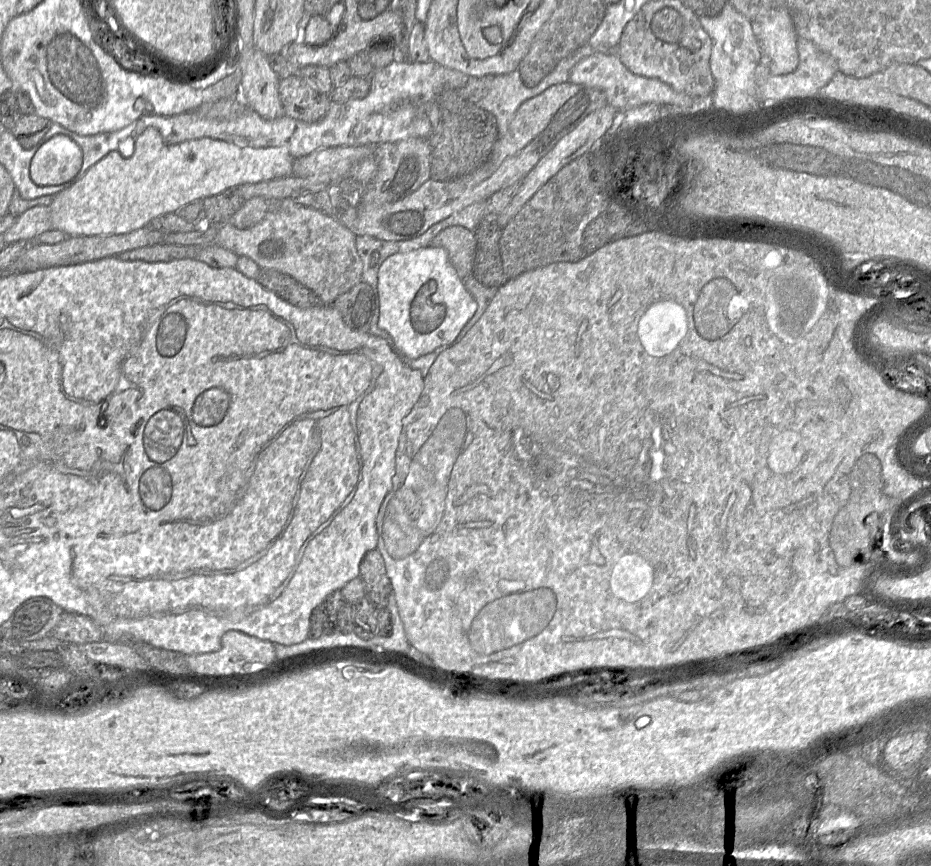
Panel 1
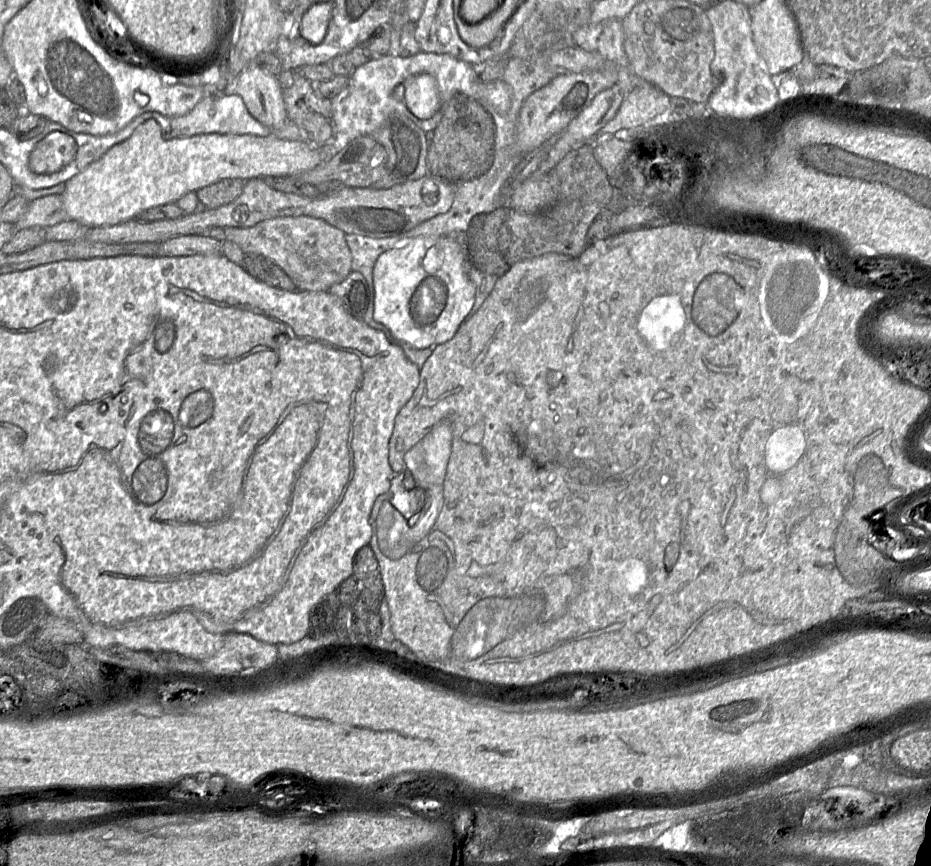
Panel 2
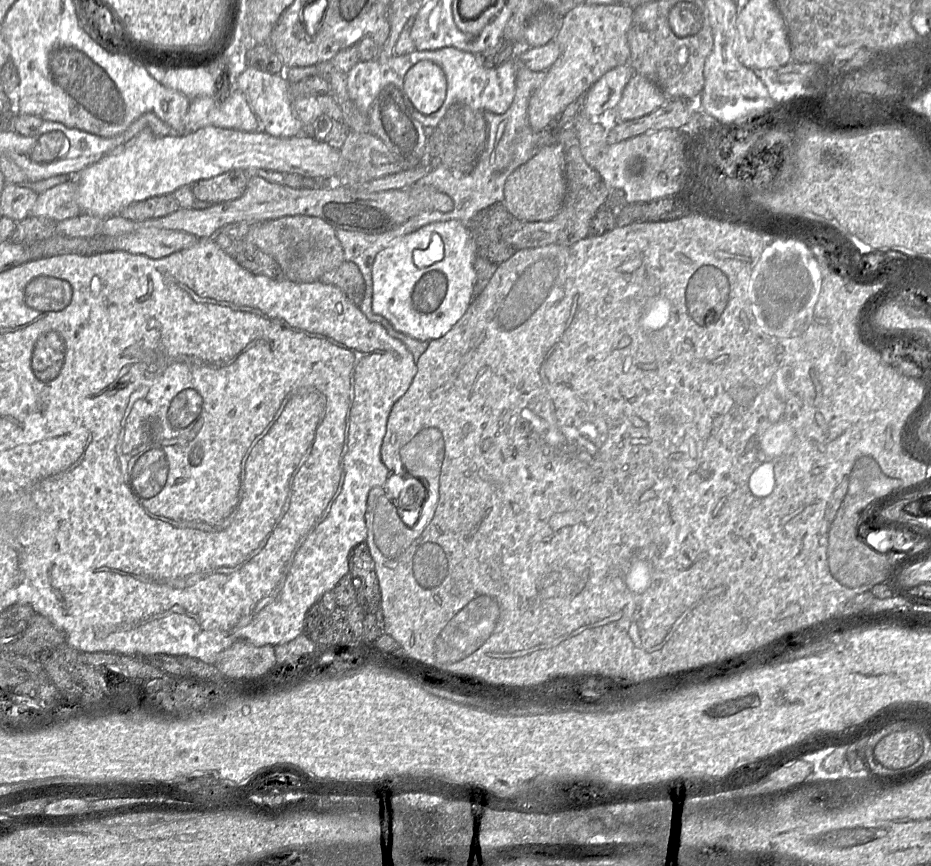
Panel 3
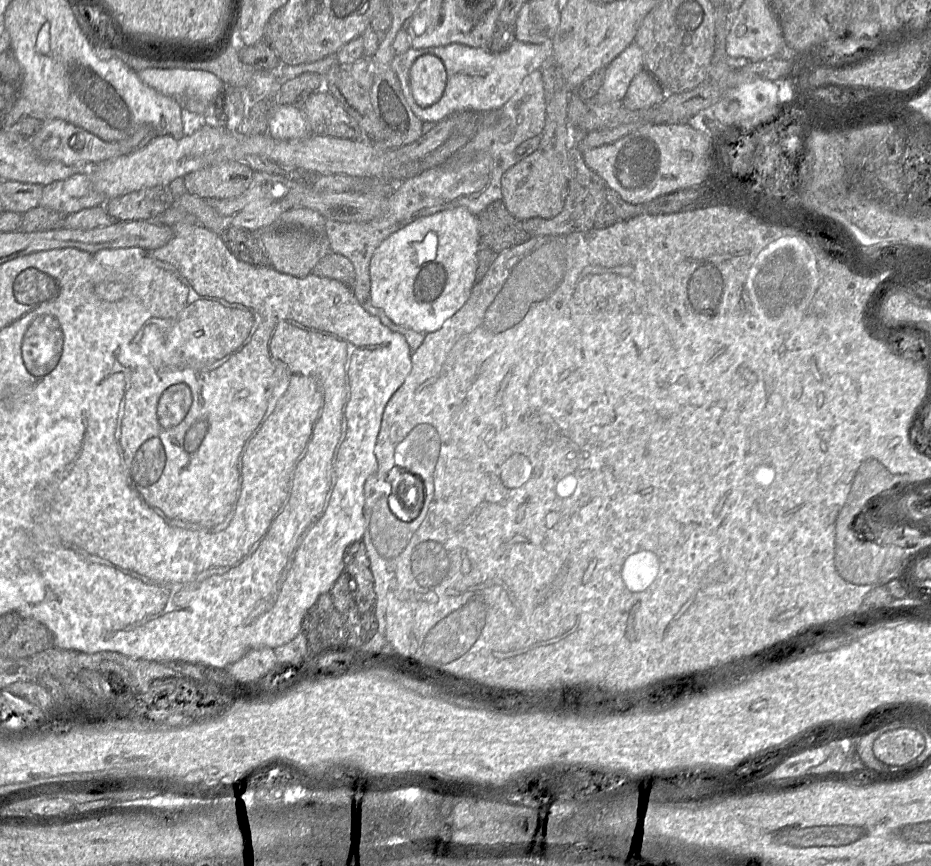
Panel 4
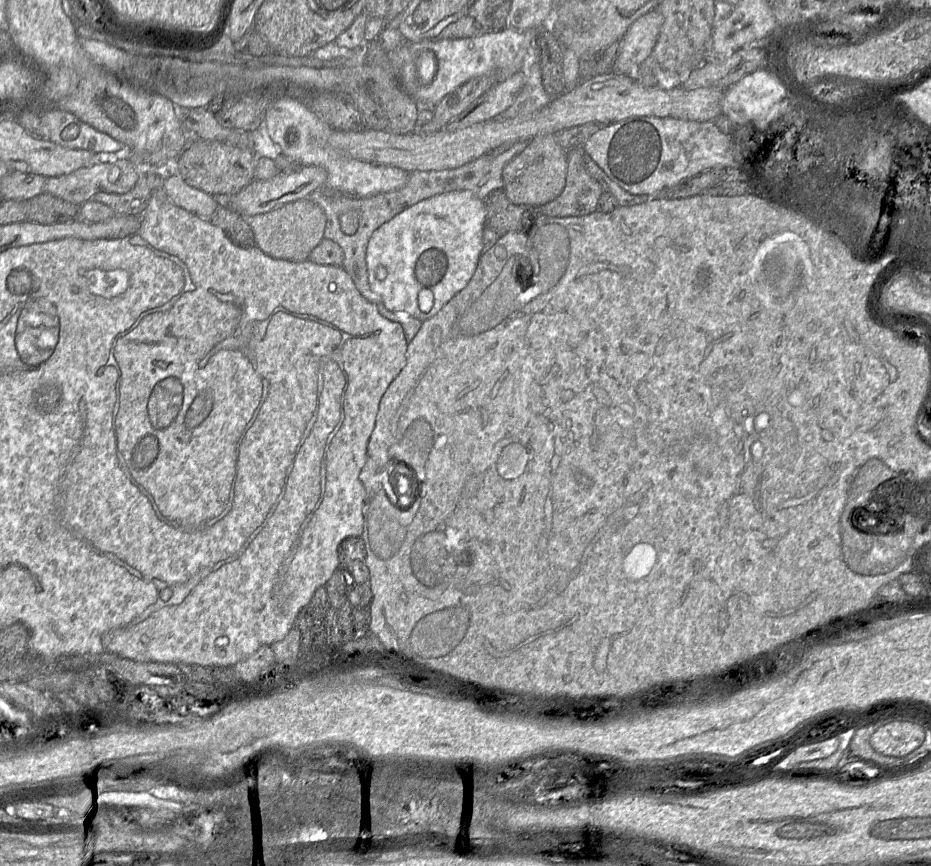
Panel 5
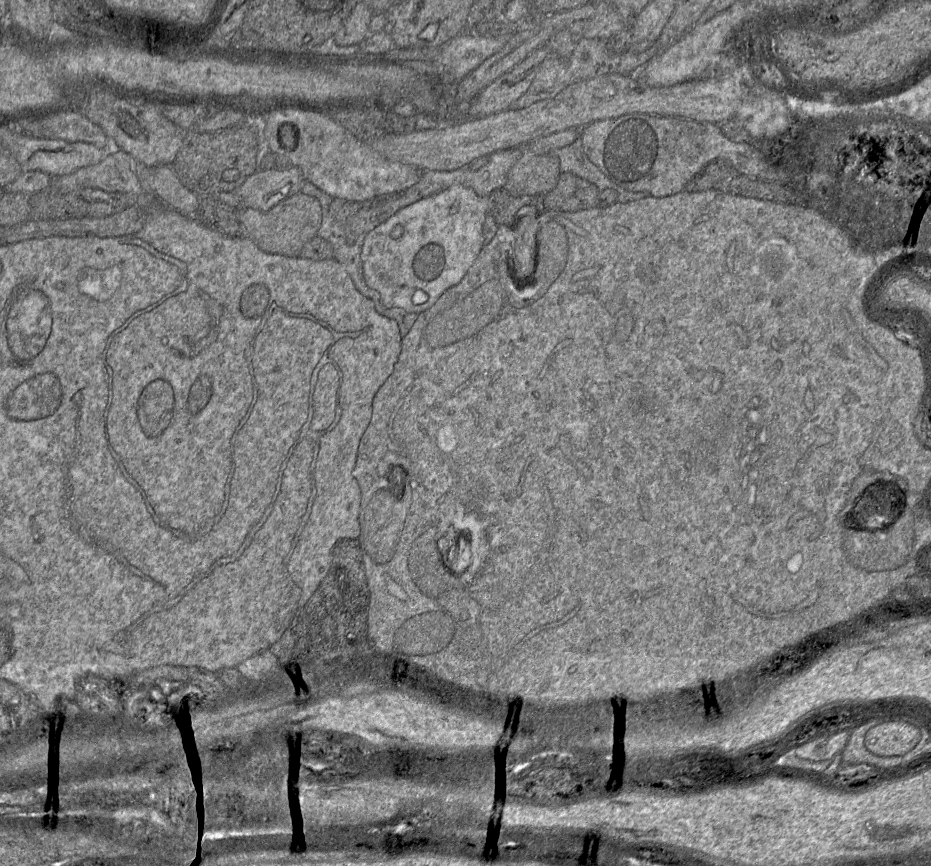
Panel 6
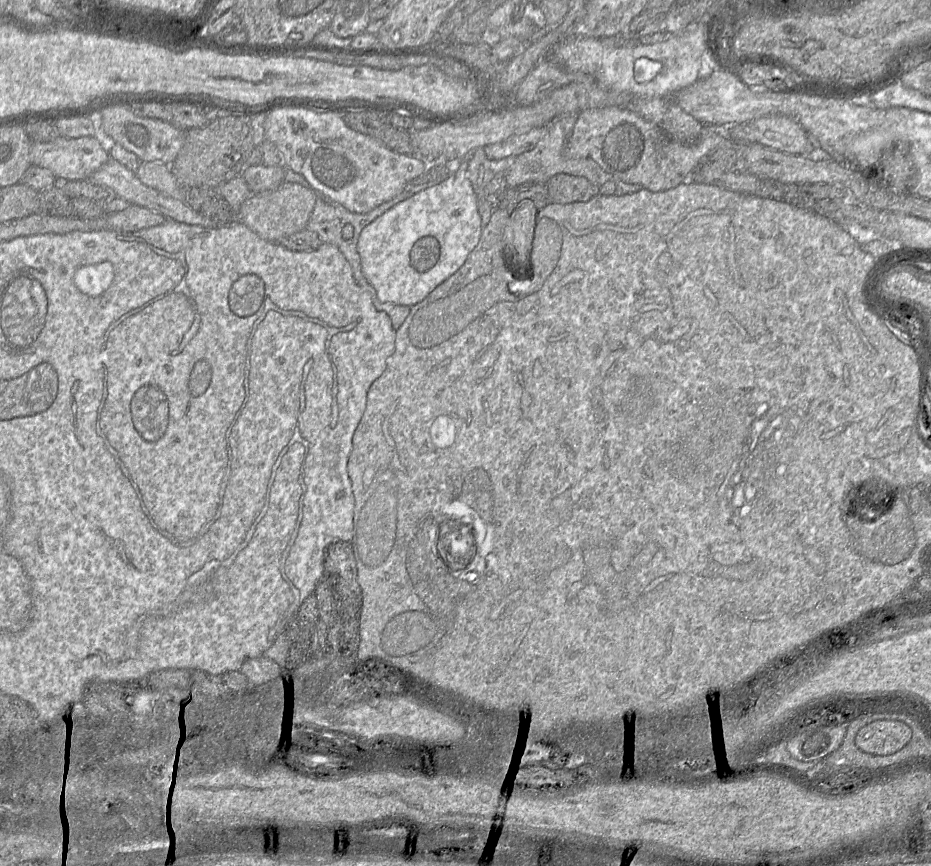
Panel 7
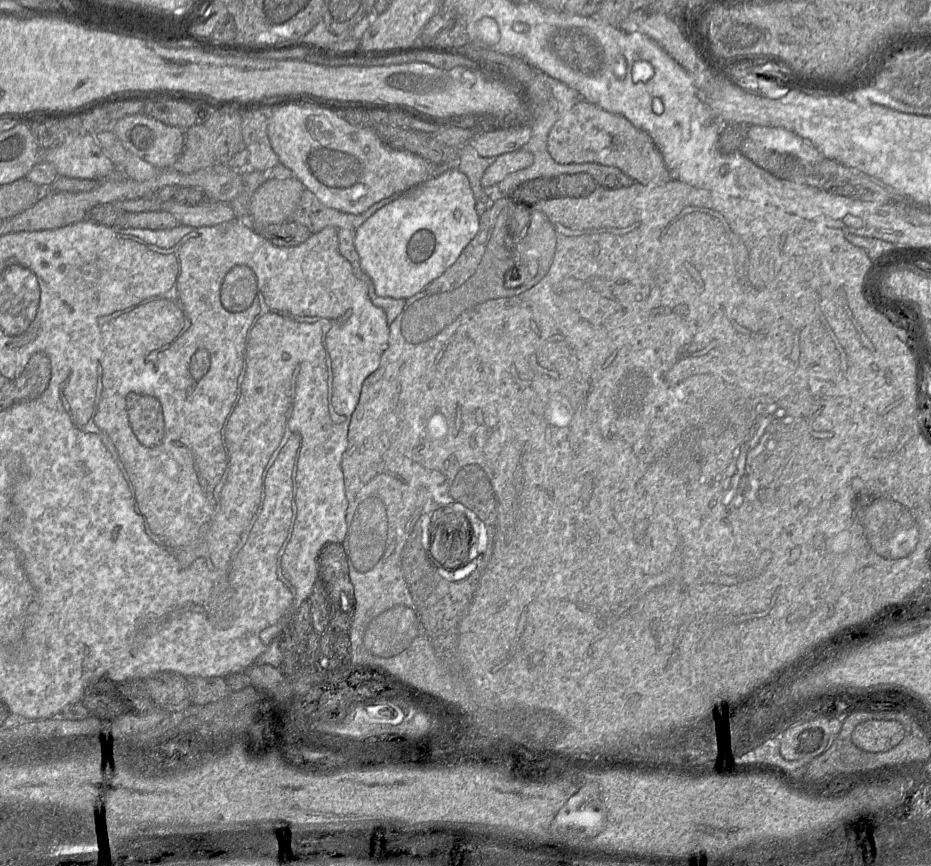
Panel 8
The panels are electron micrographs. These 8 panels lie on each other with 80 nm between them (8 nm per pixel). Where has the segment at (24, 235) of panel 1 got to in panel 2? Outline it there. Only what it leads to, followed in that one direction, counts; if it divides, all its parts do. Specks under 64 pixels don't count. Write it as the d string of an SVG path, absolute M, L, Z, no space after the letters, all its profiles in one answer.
M52 194L31 201L25 214L14 225L16 231L33 226L47 228L67 219L61 195Z

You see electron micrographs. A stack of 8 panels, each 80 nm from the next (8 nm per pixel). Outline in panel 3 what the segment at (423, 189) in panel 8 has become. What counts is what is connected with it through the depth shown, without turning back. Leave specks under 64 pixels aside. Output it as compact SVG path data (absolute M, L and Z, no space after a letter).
M458 220L434 222L401 237L381 250L372 266L372 309L392 326L418 340L430 342L447 334L465 314L474 298L476 246L466 227Z

